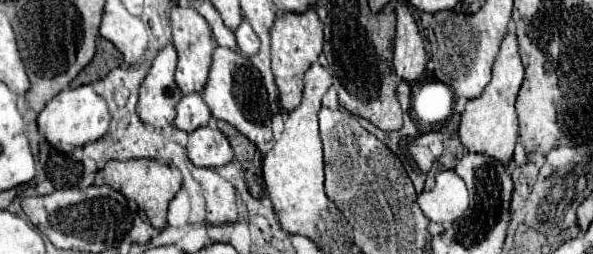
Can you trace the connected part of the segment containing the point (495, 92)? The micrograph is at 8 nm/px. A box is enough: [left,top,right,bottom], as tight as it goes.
[458,33,524,163]

